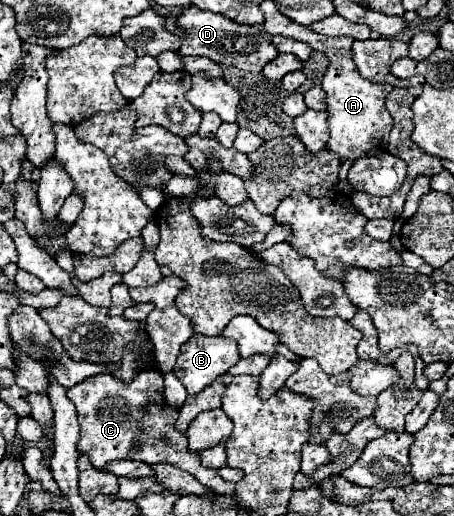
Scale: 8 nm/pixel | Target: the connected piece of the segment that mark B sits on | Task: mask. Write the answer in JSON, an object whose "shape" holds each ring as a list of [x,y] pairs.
{"shape":[[[194,334],[186,344],[182,344],[174,374],[186,386],[188,394],[198,394],[214,378],[228,372],[238,358],[238,344],[234,340]]]}

